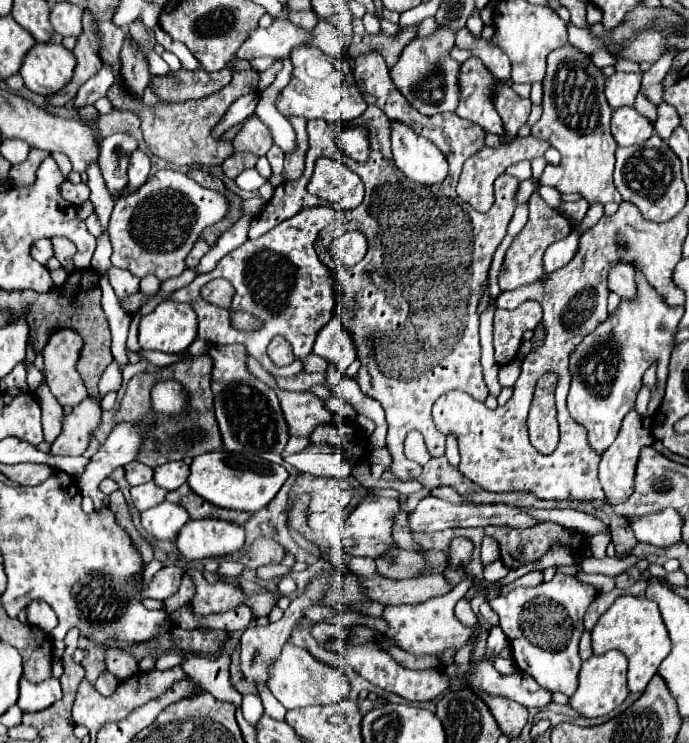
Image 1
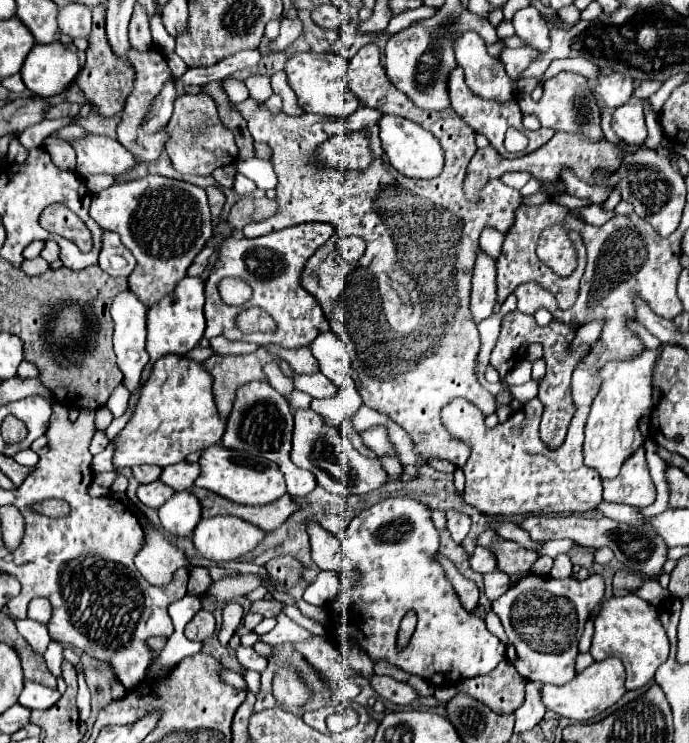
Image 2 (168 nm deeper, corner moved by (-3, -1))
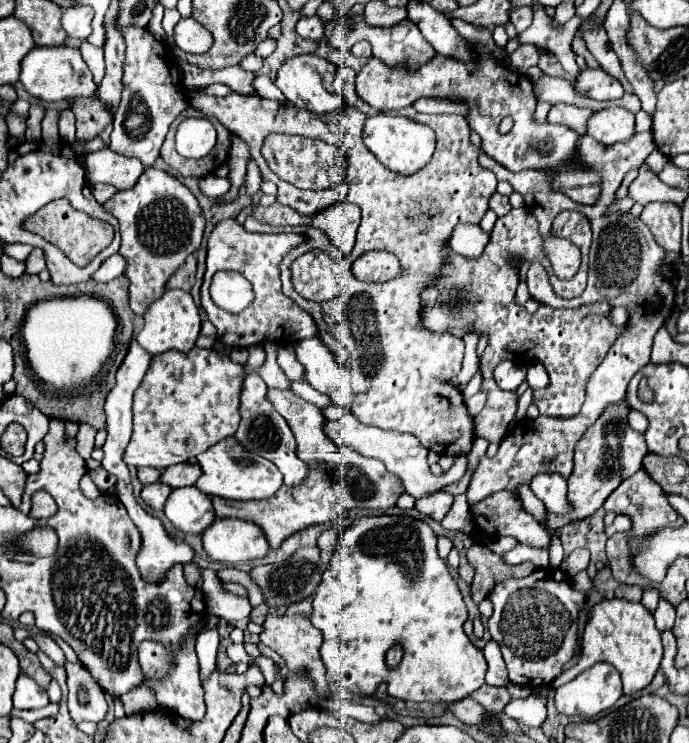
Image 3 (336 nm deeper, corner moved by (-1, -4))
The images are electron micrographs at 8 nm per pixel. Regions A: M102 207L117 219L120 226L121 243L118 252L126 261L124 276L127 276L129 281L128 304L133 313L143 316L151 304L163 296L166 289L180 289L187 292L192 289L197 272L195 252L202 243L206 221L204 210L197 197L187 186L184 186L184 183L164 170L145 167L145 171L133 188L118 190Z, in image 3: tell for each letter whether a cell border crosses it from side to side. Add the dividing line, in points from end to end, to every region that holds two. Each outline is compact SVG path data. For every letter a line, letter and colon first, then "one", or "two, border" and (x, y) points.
A: two, border (194, 253), (191, 253), (166, 281), (166, 288)

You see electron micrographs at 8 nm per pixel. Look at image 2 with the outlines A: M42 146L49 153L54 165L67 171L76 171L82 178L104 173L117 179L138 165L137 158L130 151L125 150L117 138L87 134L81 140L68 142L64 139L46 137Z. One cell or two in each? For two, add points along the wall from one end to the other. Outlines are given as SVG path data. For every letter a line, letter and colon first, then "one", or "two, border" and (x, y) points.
A: two, border (70, 142), (69, 144), (75, 154), (76, 170)

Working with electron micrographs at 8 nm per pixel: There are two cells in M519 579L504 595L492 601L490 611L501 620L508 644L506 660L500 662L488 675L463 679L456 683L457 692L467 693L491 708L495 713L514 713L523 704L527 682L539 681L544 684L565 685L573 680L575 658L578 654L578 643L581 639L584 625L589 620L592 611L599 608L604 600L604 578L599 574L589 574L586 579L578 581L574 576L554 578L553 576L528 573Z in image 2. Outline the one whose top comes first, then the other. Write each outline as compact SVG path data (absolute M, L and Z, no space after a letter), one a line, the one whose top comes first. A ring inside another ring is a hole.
M531 572L528 574L519 579L504 595L492 601L490 611L499 617L508 638L506 660L509 660L528 682L565 685L576 675L575 658L584 625L592 611L599 608L604 600L604 578L599 574L589 574L586 579L578 581L573 575L565 578L547 578L546 575L535 575Z
M503 660L488 675L463 679L455 688L481 701L495 713L508 714L523 704L527 682L509 660Z

